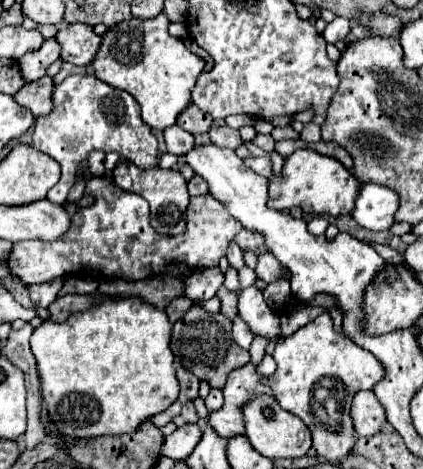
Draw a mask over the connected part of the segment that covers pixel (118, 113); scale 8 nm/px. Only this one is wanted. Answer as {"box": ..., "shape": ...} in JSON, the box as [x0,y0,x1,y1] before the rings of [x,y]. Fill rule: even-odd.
{"box":[32,74,158,204],"shape":[[[88,74],[68,76],[54,88],[54,110],[36,118],[32,146],[52,156],[62,166],[60,184],[56,184],[46,196],[54,204],[66,202],[66,196],[76,180],[76,170],[88,160],[92,150],[118,152],[124,160],[130,160],[140,168],[158,166],[158,142],[152,130],[144,124],[138,102],[128,92],[112,88]]]}

